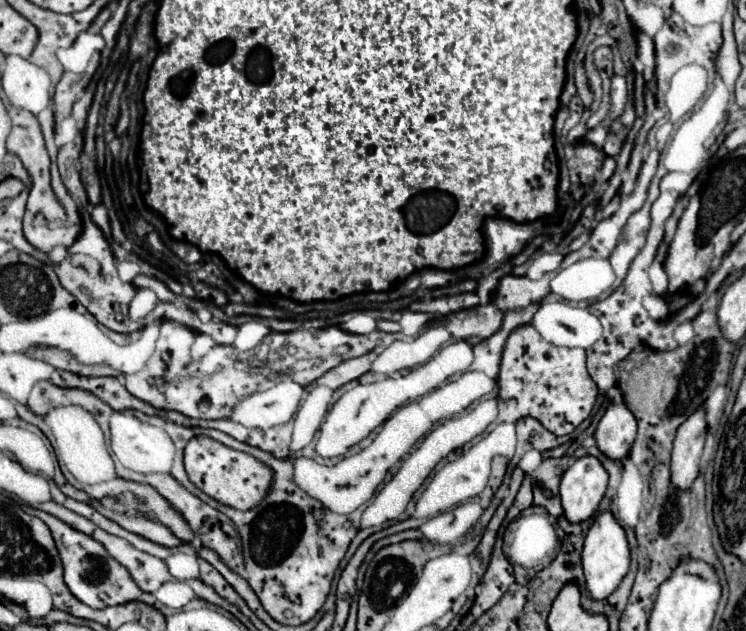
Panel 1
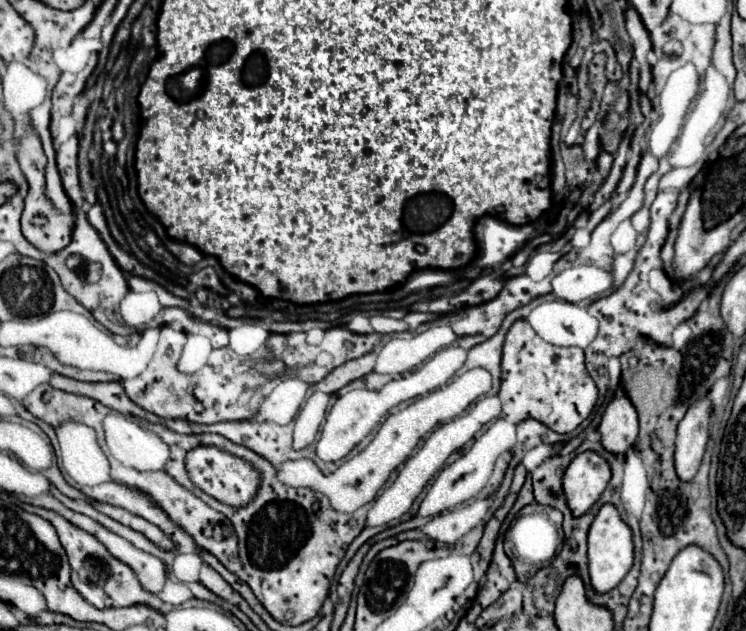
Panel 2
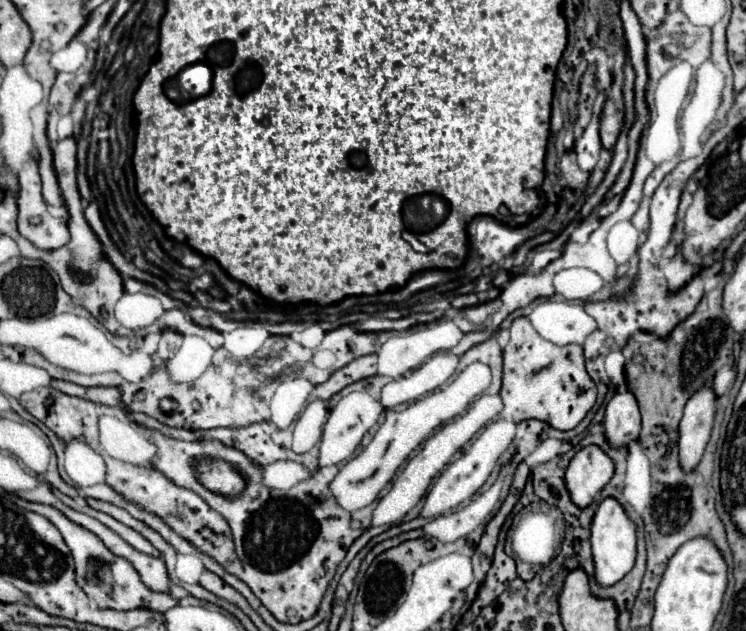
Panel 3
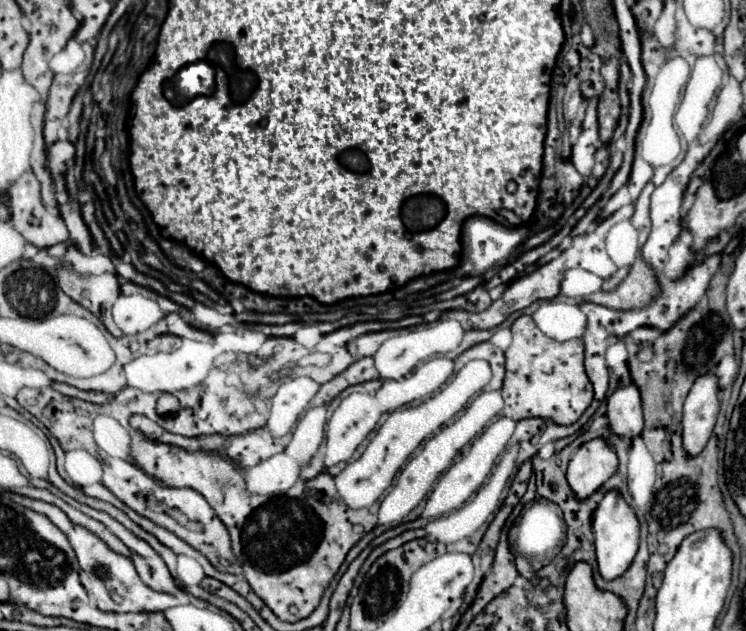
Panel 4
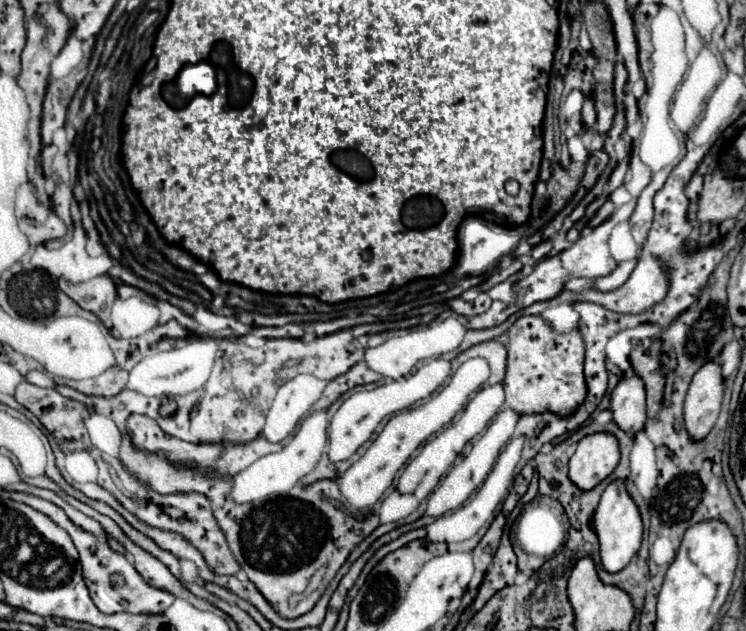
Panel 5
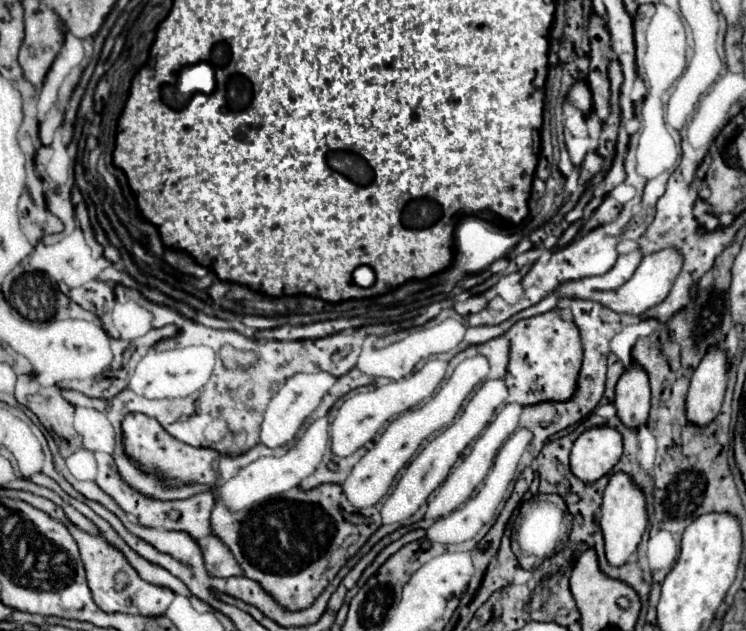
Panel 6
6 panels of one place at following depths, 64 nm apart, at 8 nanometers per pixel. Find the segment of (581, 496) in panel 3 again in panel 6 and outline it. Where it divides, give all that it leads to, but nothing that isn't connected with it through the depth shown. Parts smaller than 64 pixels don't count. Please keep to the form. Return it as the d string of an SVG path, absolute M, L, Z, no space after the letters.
M592 428L578 436L570 454L570 470L584 484L606 476L622 456L622 440L612 428Z

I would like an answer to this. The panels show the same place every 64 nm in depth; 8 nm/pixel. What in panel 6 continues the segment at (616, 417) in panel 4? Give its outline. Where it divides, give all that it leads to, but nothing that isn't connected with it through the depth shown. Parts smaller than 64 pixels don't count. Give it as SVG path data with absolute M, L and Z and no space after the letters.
M632 366L620 376L616 384L614 406L620 422L626 428L638 428L646 424L650 410L650 384L648 374L642 368Z

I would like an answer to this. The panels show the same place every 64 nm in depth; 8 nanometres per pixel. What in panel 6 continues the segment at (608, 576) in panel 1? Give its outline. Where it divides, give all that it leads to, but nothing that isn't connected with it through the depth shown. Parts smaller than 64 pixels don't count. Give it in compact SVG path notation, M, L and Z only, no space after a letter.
M624 472L612 474L604 490L604 500L598 516L598 526L604 536L604 552L610 566L622 566L630 560L630 556L636 552L642 540L646 524L648 524L648 518L646 518L646 504L644 504L642 490L630 480L630 476L624 476Z

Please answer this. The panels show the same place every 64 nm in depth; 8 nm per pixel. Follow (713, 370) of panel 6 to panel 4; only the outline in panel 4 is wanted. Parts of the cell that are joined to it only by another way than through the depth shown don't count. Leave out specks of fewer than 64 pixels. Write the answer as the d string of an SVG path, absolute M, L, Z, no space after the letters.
M702 376L700 380L696 380L692 392L684 402L682 442L688 456L698 456L712 436L712 428L720 410L718 390L720 388L716 376Z

